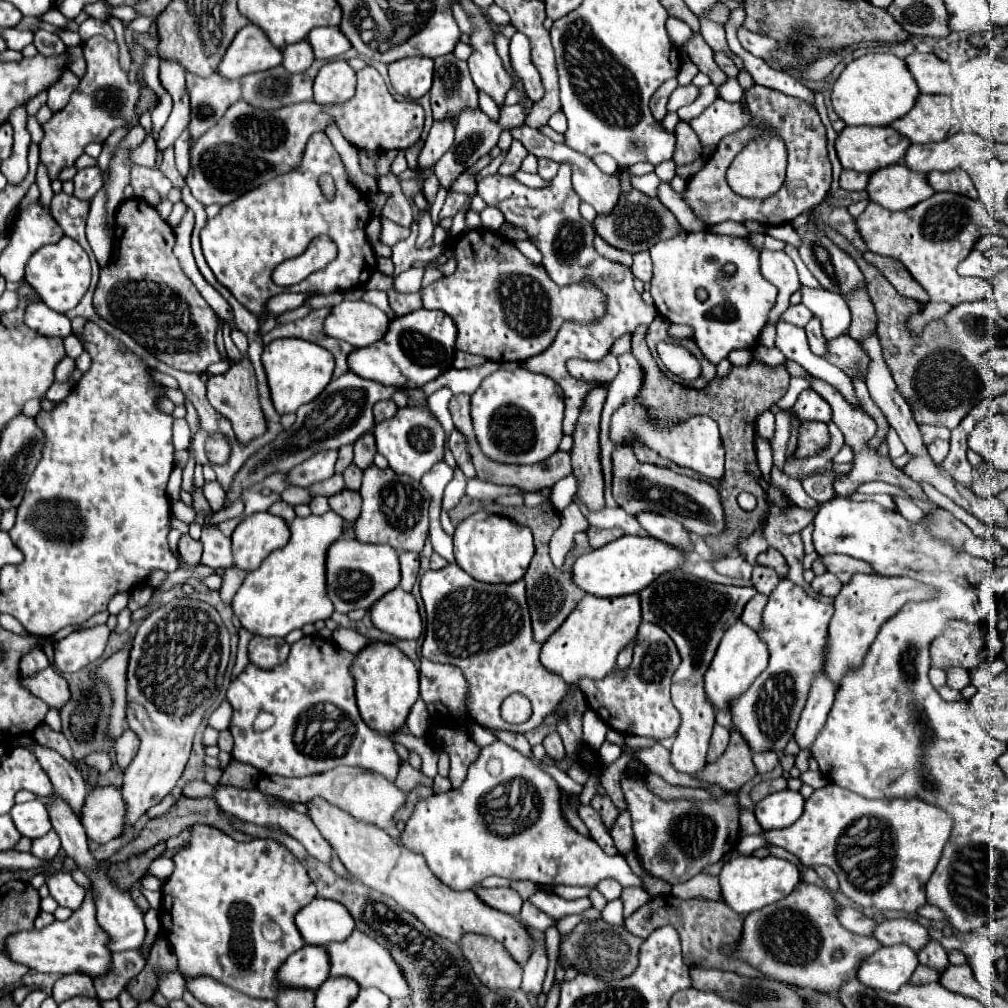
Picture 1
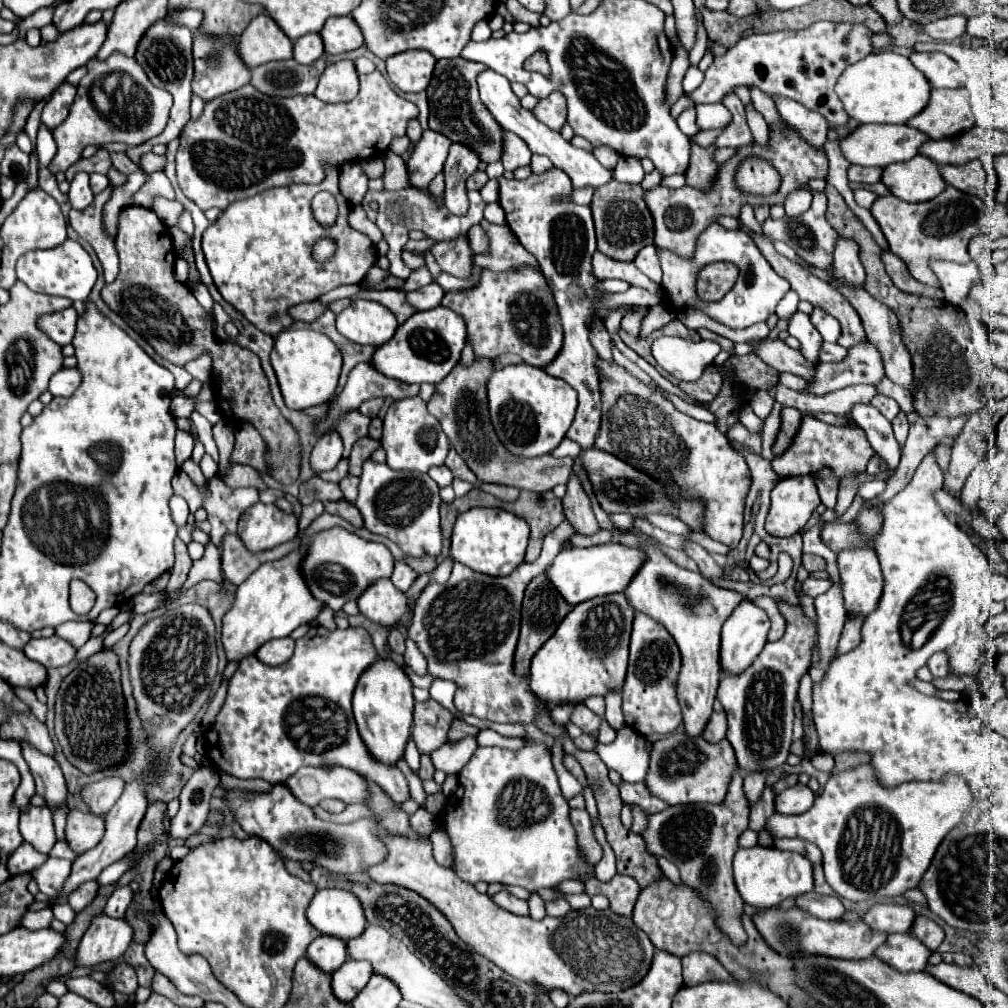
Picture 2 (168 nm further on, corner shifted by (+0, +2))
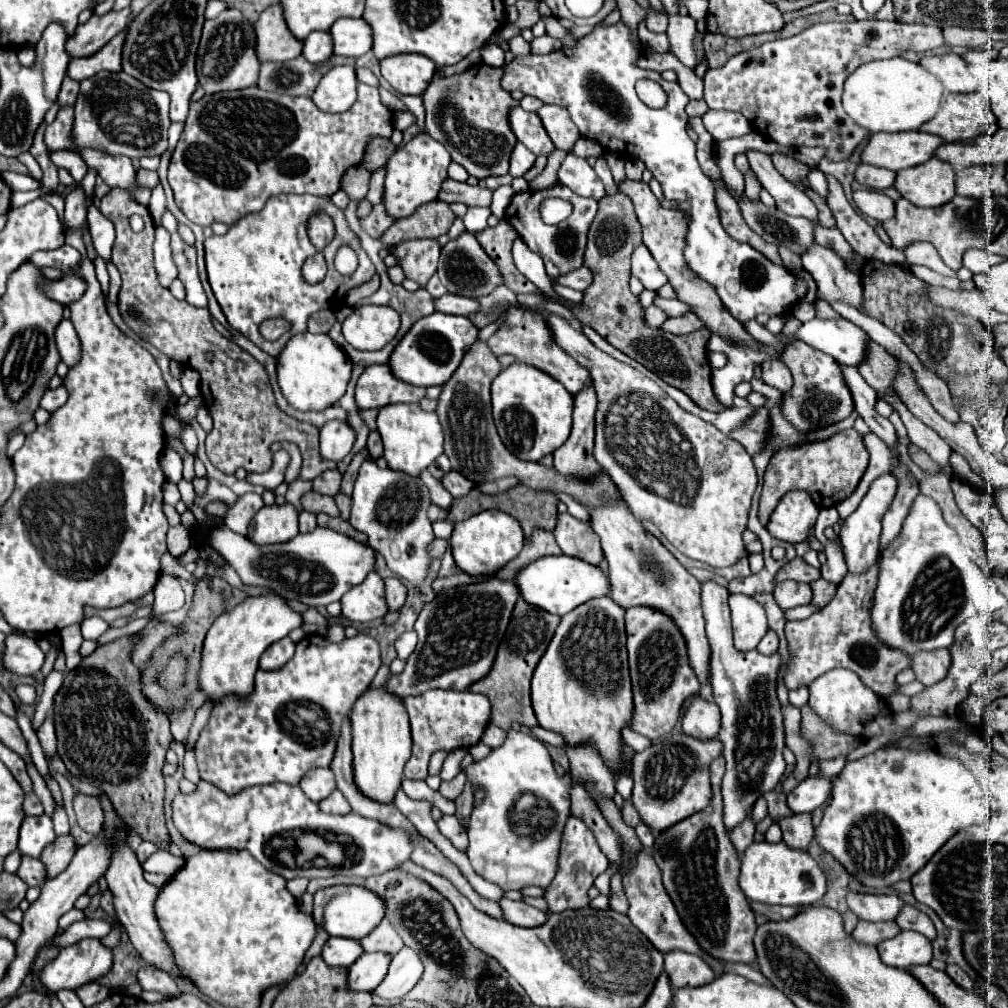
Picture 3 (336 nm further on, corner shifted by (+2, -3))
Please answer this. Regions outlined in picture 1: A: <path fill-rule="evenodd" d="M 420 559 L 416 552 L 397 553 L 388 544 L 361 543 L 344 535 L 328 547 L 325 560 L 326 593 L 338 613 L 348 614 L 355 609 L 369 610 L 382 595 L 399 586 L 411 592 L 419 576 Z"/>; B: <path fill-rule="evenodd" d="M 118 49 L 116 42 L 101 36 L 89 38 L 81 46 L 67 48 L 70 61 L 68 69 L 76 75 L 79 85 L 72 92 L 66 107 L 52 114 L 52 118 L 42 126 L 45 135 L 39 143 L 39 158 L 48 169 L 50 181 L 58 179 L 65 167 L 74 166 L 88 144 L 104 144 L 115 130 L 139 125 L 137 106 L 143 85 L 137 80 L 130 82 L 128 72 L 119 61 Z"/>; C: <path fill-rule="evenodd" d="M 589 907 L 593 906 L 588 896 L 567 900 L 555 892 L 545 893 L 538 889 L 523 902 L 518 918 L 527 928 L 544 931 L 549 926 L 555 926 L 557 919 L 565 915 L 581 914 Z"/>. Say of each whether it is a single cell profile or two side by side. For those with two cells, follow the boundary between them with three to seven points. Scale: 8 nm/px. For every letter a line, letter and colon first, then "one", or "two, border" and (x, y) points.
A: two, border (398, 553), (399, 569), (399, 585)
B: two, border (81, 46), (85, 62), (85, 72), (79, 80)
C: two, border (526, 902), (533, 904), (556, 920)

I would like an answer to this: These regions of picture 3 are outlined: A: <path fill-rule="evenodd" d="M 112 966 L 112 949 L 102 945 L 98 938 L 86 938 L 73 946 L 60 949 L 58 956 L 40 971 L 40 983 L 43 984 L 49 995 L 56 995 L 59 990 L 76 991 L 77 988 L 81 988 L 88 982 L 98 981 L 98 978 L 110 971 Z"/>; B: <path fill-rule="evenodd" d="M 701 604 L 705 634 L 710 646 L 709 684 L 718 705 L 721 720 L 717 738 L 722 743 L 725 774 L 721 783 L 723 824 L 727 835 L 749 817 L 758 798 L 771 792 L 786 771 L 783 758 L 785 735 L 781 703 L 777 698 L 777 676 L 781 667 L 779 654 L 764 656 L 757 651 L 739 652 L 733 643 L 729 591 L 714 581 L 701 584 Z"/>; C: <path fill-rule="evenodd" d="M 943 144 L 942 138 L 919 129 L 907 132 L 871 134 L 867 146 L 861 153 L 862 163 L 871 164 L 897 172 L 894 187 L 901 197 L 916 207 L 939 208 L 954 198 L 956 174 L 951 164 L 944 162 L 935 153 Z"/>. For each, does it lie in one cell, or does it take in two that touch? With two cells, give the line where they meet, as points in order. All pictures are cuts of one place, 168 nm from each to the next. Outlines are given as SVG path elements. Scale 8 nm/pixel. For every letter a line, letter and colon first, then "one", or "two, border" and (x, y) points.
A: one
B: one
C: two, border (934, 157), (924, 163), (902, 168), (897, 173)

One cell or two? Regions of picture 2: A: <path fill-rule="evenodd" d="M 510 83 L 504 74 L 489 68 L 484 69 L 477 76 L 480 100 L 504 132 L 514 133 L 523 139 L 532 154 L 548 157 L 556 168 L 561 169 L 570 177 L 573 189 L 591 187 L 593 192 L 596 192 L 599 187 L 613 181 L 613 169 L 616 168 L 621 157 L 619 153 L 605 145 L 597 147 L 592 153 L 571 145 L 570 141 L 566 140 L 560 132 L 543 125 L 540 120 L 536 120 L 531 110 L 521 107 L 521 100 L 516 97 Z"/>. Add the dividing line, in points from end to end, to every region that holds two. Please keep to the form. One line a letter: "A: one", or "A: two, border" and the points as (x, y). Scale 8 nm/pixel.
A: two, border (592, 152), (599, 162), (612, 171)

